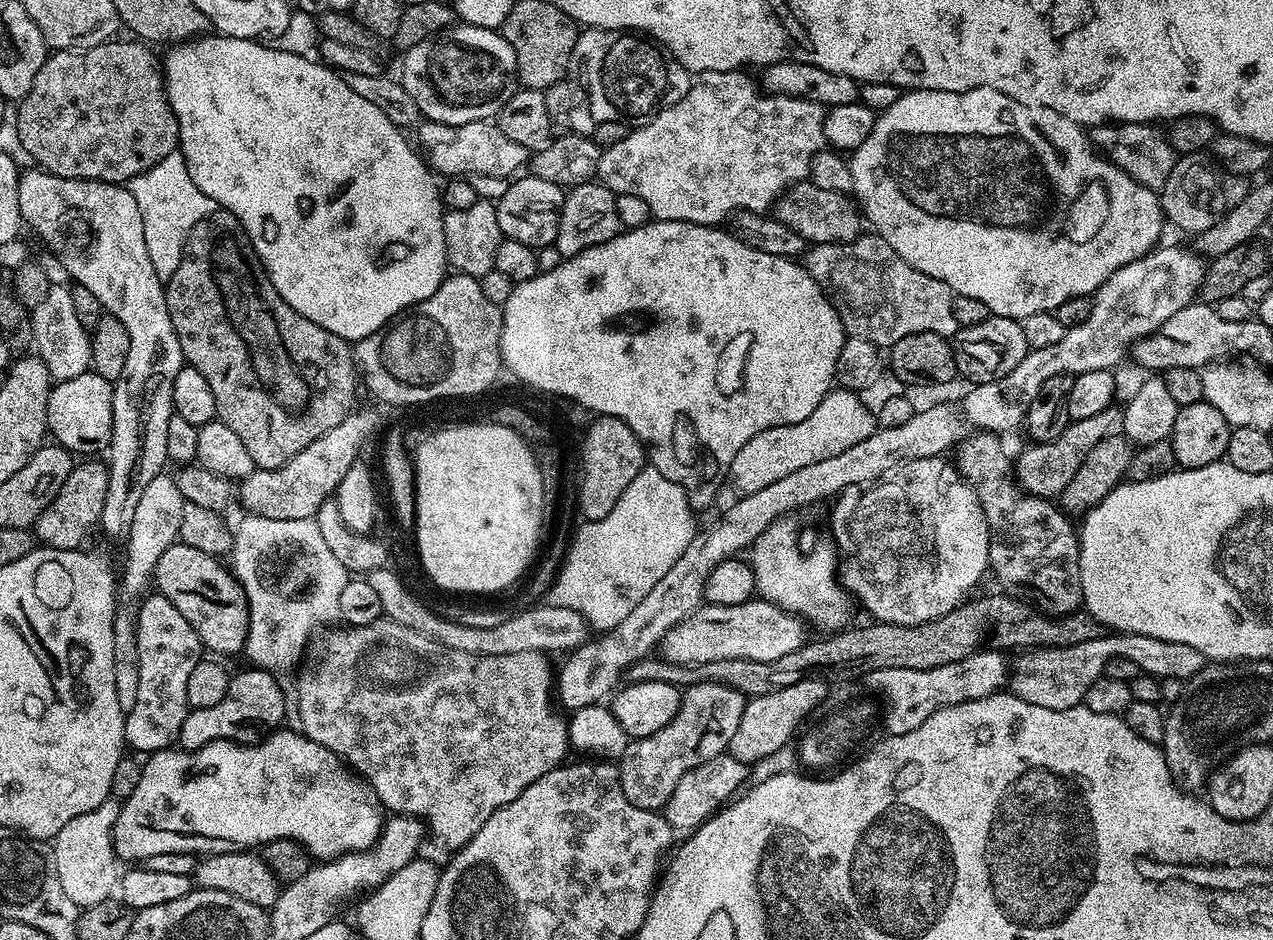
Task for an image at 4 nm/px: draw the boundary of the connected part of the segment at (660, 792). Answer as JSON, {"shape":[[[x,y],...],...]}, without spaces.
{"shape":[[[725,684],[687,685],[680,697],[680,708],[670,723],[662,726],[662,730],[658,730],[654,734],[633,739],[629,743],[628,749],[624,751],[624,755],[620,757],[618,767],[622,794],[626,794],[626,798],[642,810],[655,812],[663,809],[684,774],[706,763],[710,758],[716,758],[718,755],[728,752],[728,743],[734,736],[734,730],[738,728],[745,703],[746,698],[742,693],[735,692]]]}

